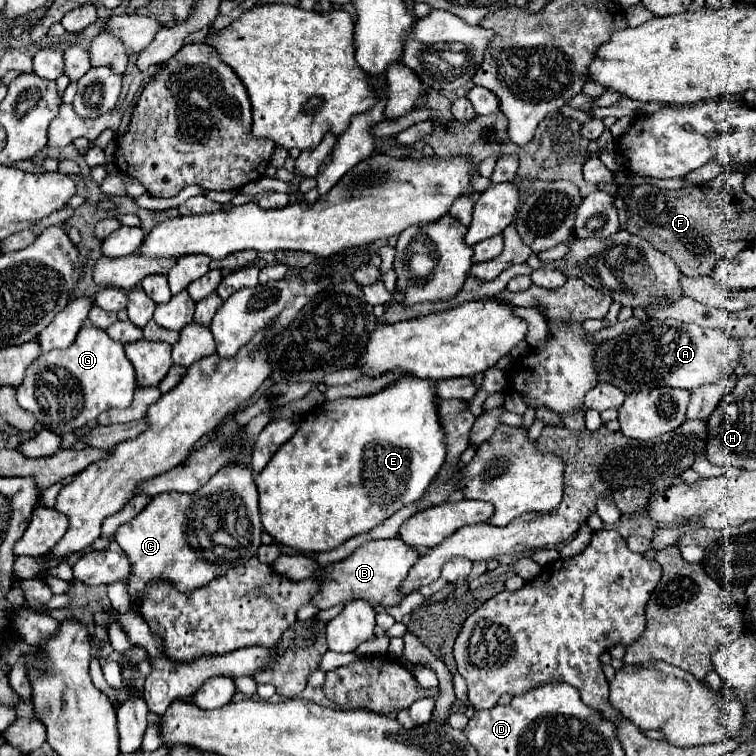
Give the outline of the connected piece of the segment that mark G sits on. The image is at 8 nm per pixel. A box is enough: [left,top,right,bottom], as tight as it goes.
[16,325,136,435]

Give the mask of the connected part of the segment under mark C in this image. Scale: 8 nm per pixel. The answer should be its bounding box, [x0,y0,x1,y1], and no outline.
[114,465,262,611]

